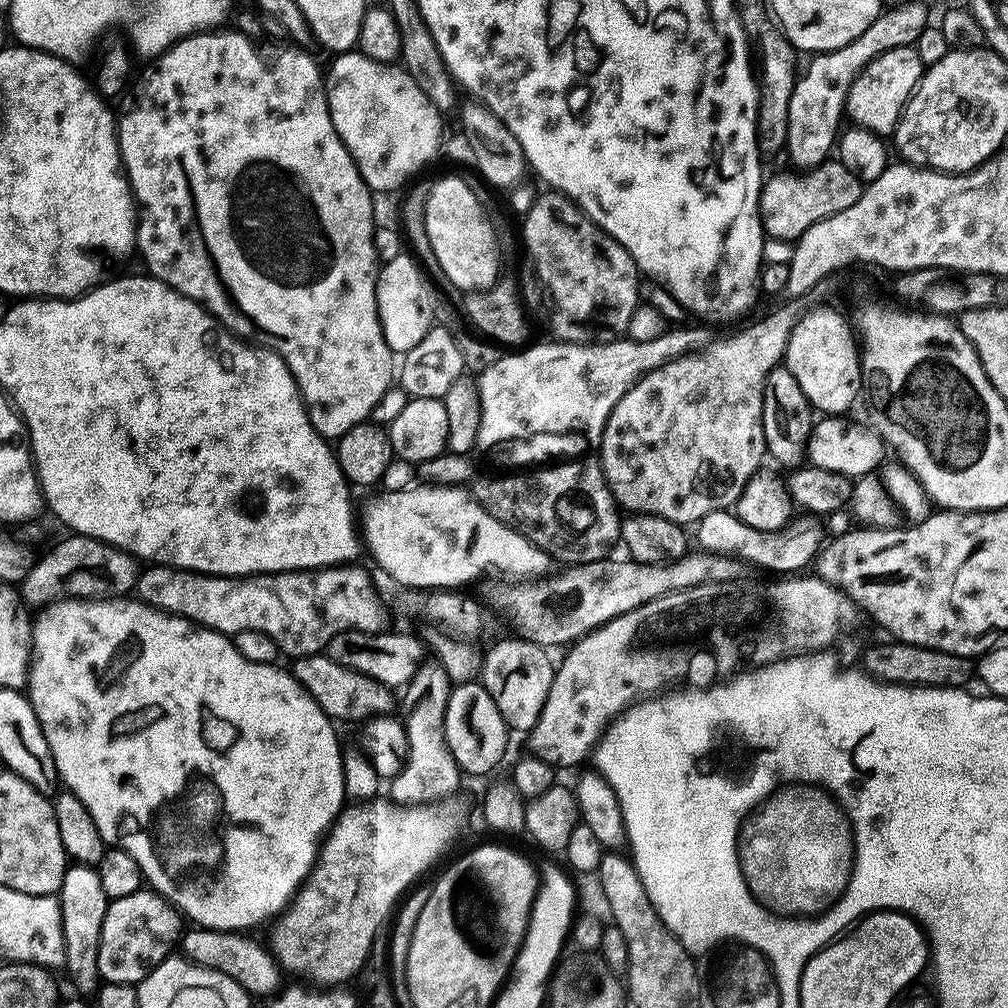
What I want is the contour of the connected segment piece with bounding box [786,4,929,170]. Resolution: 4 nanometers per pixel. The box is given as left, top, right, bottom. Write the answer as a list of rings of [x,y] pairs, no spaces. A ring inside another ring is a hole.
[[[900,4],[897,8],[881,11],[880,17],[874,22],[870,22],[870,26],[866,26],[866,30],[862,30],[862,34],[858,34],[858,38],[854,38],[854,42],[850,42],[846,46],[842,46],[833,52],[821,52],[813,55],[812,60],[808,64],[808,69],[799,73],[796,85],[792,91],[790,98],[790,114],[788,115],[788,142],[786,145],[786,156],[789,156],[798,167],[804,168],[800,170],[811,170],[817,168],[819,164],[825,163],[829,159],[830,153],[833,151],[834,145],[838,140],[838,133],[841,131],[840,112],[845,111],[848,102],[848,91],[850,86],[860,76],[860,72],[874,58],[878,58],[882,54],[886,54],[895,48],[907,48],[915,45],[916,40],[922,34],[922,30],[929,23],[928,12],[920,4]]]

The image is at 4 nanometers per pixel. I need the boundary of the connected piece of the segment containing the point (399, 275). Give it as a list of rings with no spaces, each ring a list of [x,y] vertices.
[[[408,254],[387,261],[379,269],[376,277],[376,305],[382,334],[393,353],[403,354],[418,346],[418,342],[422,342],[422,338],[426,338],[434,326],[435,320],[432,319],[436,316],[436,300],[432,297],[432,288]]]

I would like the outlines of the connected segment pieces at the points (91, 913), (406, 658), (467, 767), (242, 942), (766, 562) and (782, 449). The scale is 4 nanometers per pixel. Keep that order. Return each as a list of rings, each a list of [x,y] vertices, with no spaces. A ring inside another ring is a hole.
[[[69,866],[64,871],[64,881],[58,893],[61,910],[61,928],[64,931],[64,962],[63,967],[68,968],[68,976],[76,983],[77,993],[89,994],[97,991],[101,983],[98,974],[98,946],[100,945],[100,935],[102,934],[102,922],[106,918],[106,910],[109,906],[108,895],[102,890],[99,871],[92,866]]]
[[[349,630],[340,632],[328,643],[326,655],[334,662],[346,666],[355,672],[361,672],[364,676],[377,680],[389,690],[397,690],[412,683],[416,672],[425,663],[425,645],[419,635],[407,636],[404,632],[357,632]]]
[[[457,683],[451,689],[444,718],[445,742],[461,773],[484,776],[504,756],[510,729],[483,683]]]
[[[192,926],[183,933],[183,955],[193,964],[202,968],[213,968],[215,972],[226,974],[234,982],[242,985],[245,992],[253,997],[275,993],[281,987],[282,969],[273,953],[268,952],[256,940],[247,940],[247,935],[237,932],[216,932],[213,928]],[[277,987],[277,988],[276,988]],[[276,988],[276,989],[275,989]],[[256,995],[256,996],[255,996]]]
[[[725,510],[711,512],[694,525],[696,540],[701,549],[715,556],[731,557],[745,565],[753,564],[756,568],[765,568],[768,572],[776,574],[796,574],[813,563],[821,551],[820,532],[816,528],[796,528],[778,532],[763,532],[754,530],[754,526],[746,526],[746,522],[738,519],[735,511]]]
[[[787,366],[771,368],[764,382],[764,393],[762,394],[762,426],[764,427],[764,446],[767,455],[771,459],[773,456],[778,463],[785,464],[788,470],[803,465],[806,460],[808,435],[812,432],[813,423],[814,409],[809,404],[806,394],[802,390],[802,386],[798,386],[798,378],[794,378],[794,374]]]

